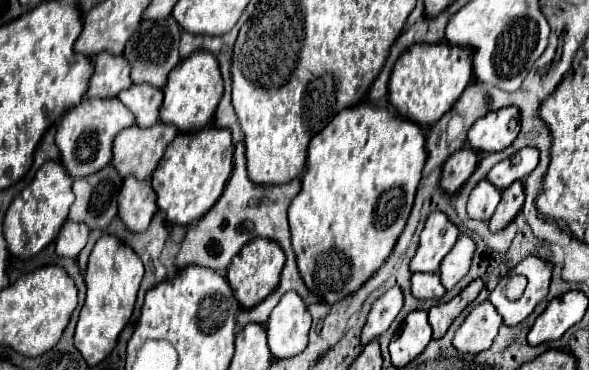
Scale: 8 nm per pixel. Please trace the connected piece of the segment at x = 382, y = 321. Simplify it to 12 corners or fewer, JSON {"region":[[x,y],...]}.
{"region":[[394,286],[372,304],[362,344],[368,344],[402,310],[402,290]]}

